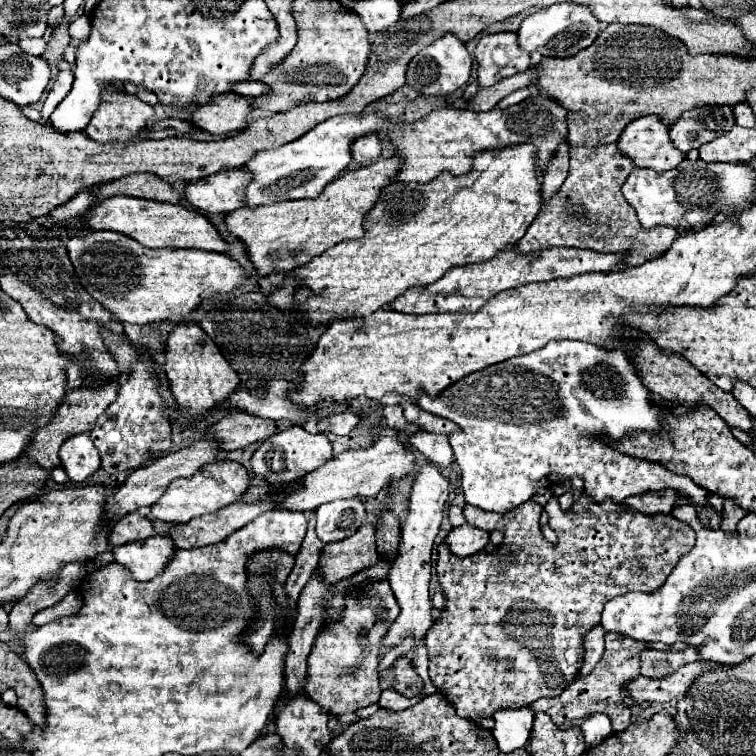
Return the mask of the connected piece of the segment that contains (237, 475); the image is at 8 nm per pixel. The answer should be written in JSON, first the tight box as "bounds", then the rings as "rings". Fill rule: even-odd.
{"bounds":[151,461,251,523],"rings":[[[219,461],[213,465],[205,465],[191,479],[177,479],[169,483],[169,489],[159,497],[159,501],[151,507],[151,515],[159,521],[169,523],[189,523],[195,517],[217,513],[223,507],[239,501],[251,485],[249,471],[237,461]]]}

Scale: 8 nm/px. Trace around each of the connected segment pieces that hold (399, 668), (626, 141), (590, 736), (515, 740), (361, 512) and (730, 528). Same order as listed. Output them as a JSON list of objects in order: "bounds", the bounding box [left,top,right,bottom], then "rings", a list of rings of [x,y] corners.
[{"bounds":[393,657,423,697],"rings":[[[405,657],[397,659],[393,663],[395,667],[395,683],[393,689],[399,691],[405,697],[417,697],[423,691],[423,681],[421,677],[415,673],[413,665],[409,665],[409,661],[405,661]]]},{"bounds":[617,115,685,171],"rings":[[[659,115],[631,121],[621,133],[617,145],[637,167],[655,171],[675,169],[675,165],[685,159],[685,153],[681,153],[669,139],[669,125],[665,125]]]},{"bounds":[581,713,613,747],"rings":[[[595,713],[595,715],[589,715],[583,725],[581,725],[583,733],[585,733],[585,743],[587,747],[593,747],[593,745],[599,745],[603,741],[603,737],[611,735],[613,729],[611,729],[611,721],[609,717],[605,717],[605,713]]]},{"bounds":[491,707,534,753],"rings":[[[527,707],[507,709],[493,715],[495,725],[491,732],[501,753],[511,753],[529,743],[534,713]]]},{"bounds":[317,497,365,543],"rings":[[[359,497],[335,499],[317,509],[317,537],[323,543],[343,541],[353,535],[365,519],[365,507]]]},{"bounds":[721,499,747,533],"rings":[[[725,499],[725,503],[723,503],[723,523],[721,523],[721,529],[725,533],[735,533],[735,527],[737,527],[739,519],[745,517],[745,515],[747,513],[739,505],[735,505],[731,499]]]}]

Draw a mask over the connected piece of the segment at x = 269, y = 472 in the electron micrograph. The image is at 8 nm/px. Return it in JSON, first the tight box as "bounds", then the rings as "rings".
{"bounds":[251,425,333,485],"rings":[[[293,425],[269,439],[265,439],[259,449],[251,457],[251,471],[255,475],[265,477],[271,485],[283,485],[291,483],[295,479],[301,479],[305,473],[311,473],[313,469],[321,467],[333,457],[331,441],[325,433],[309,433],[299,425]]]}

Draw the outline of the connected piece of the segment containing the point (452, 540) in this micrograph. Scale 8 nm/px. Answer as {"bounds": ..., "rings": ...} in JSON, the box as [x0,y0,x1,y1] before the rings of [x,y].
{"bounds":[445,523,489,557],"rings":[[[465,523],[461,527],[453,527],[445,541],[447,541],[451,553],[455,553],[457,557],[465,557],[465,555],[483,551],[485,545],[489,543],[489,533]]]}

